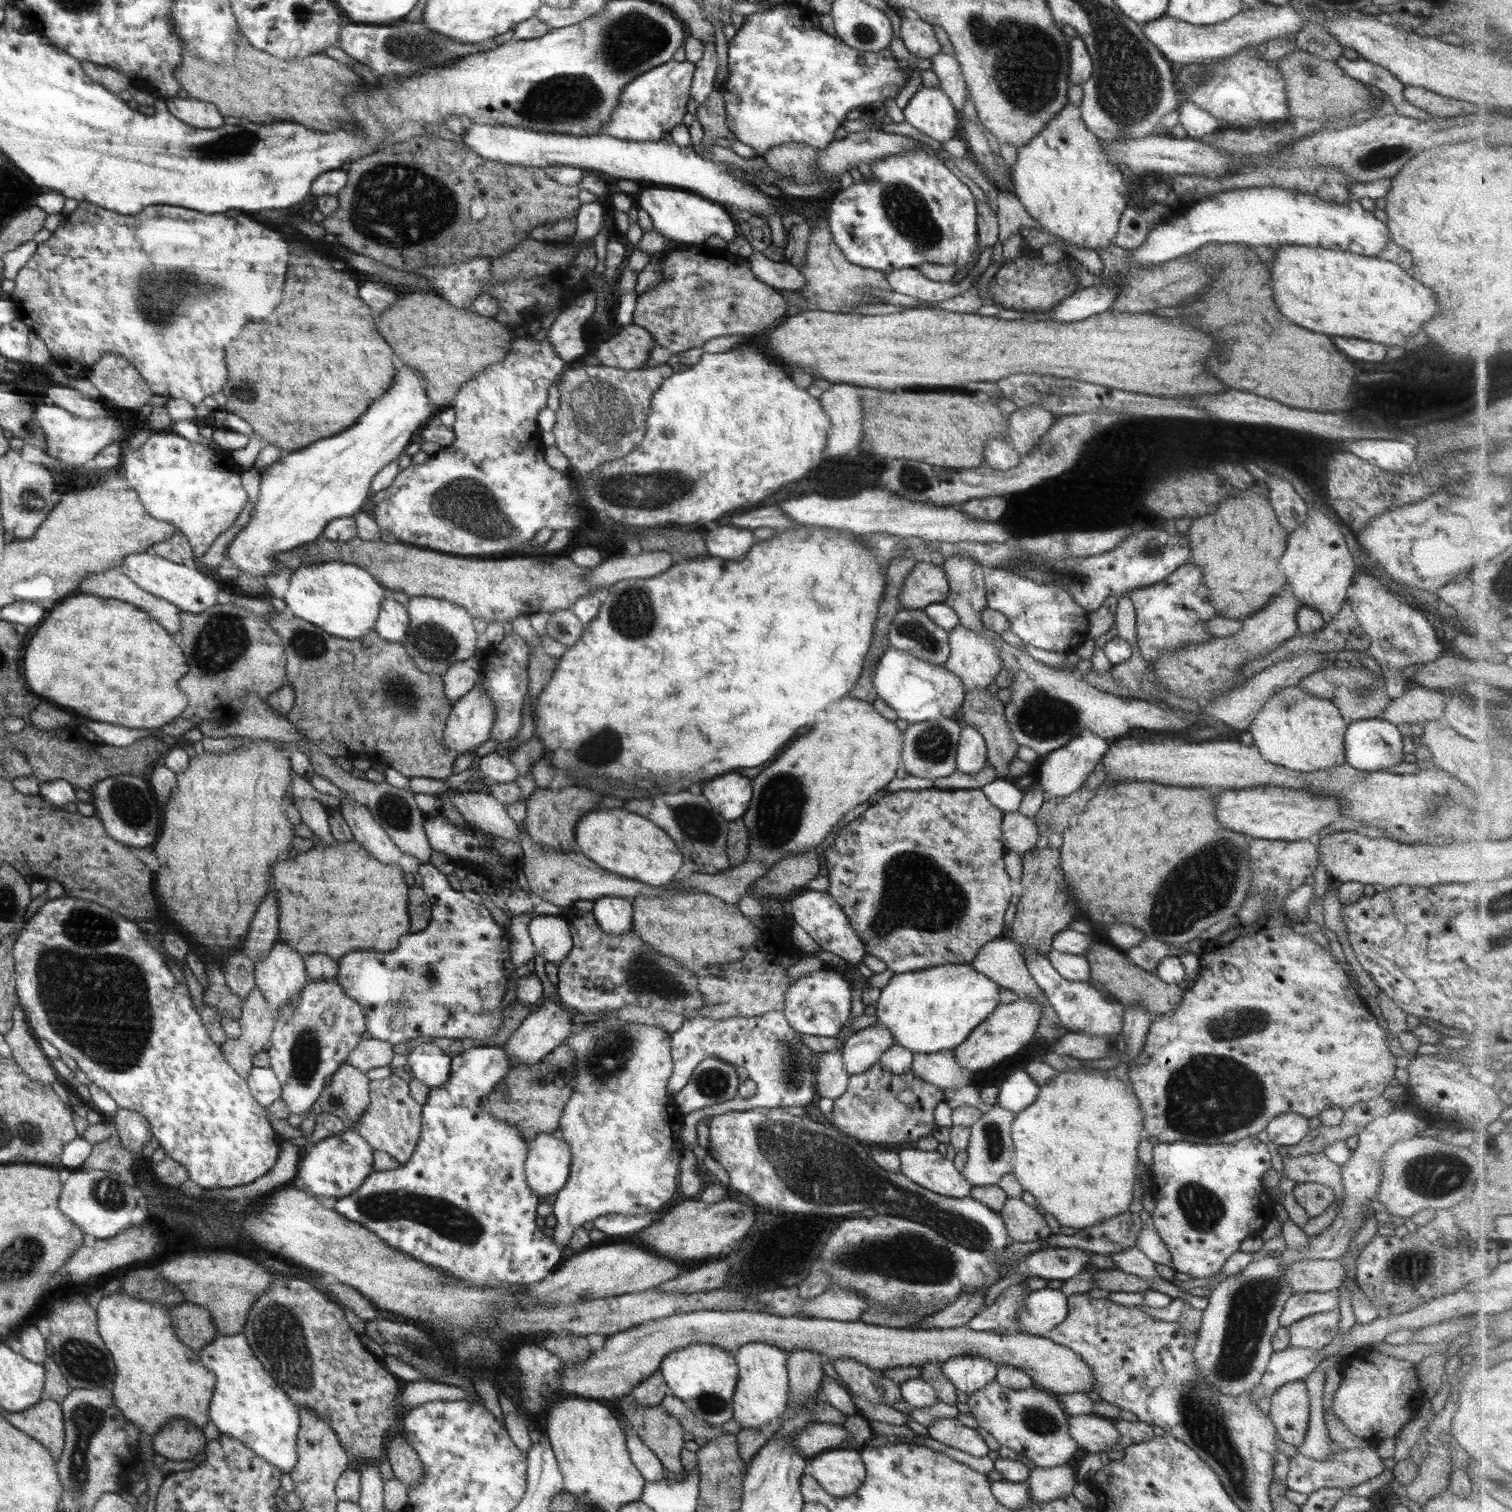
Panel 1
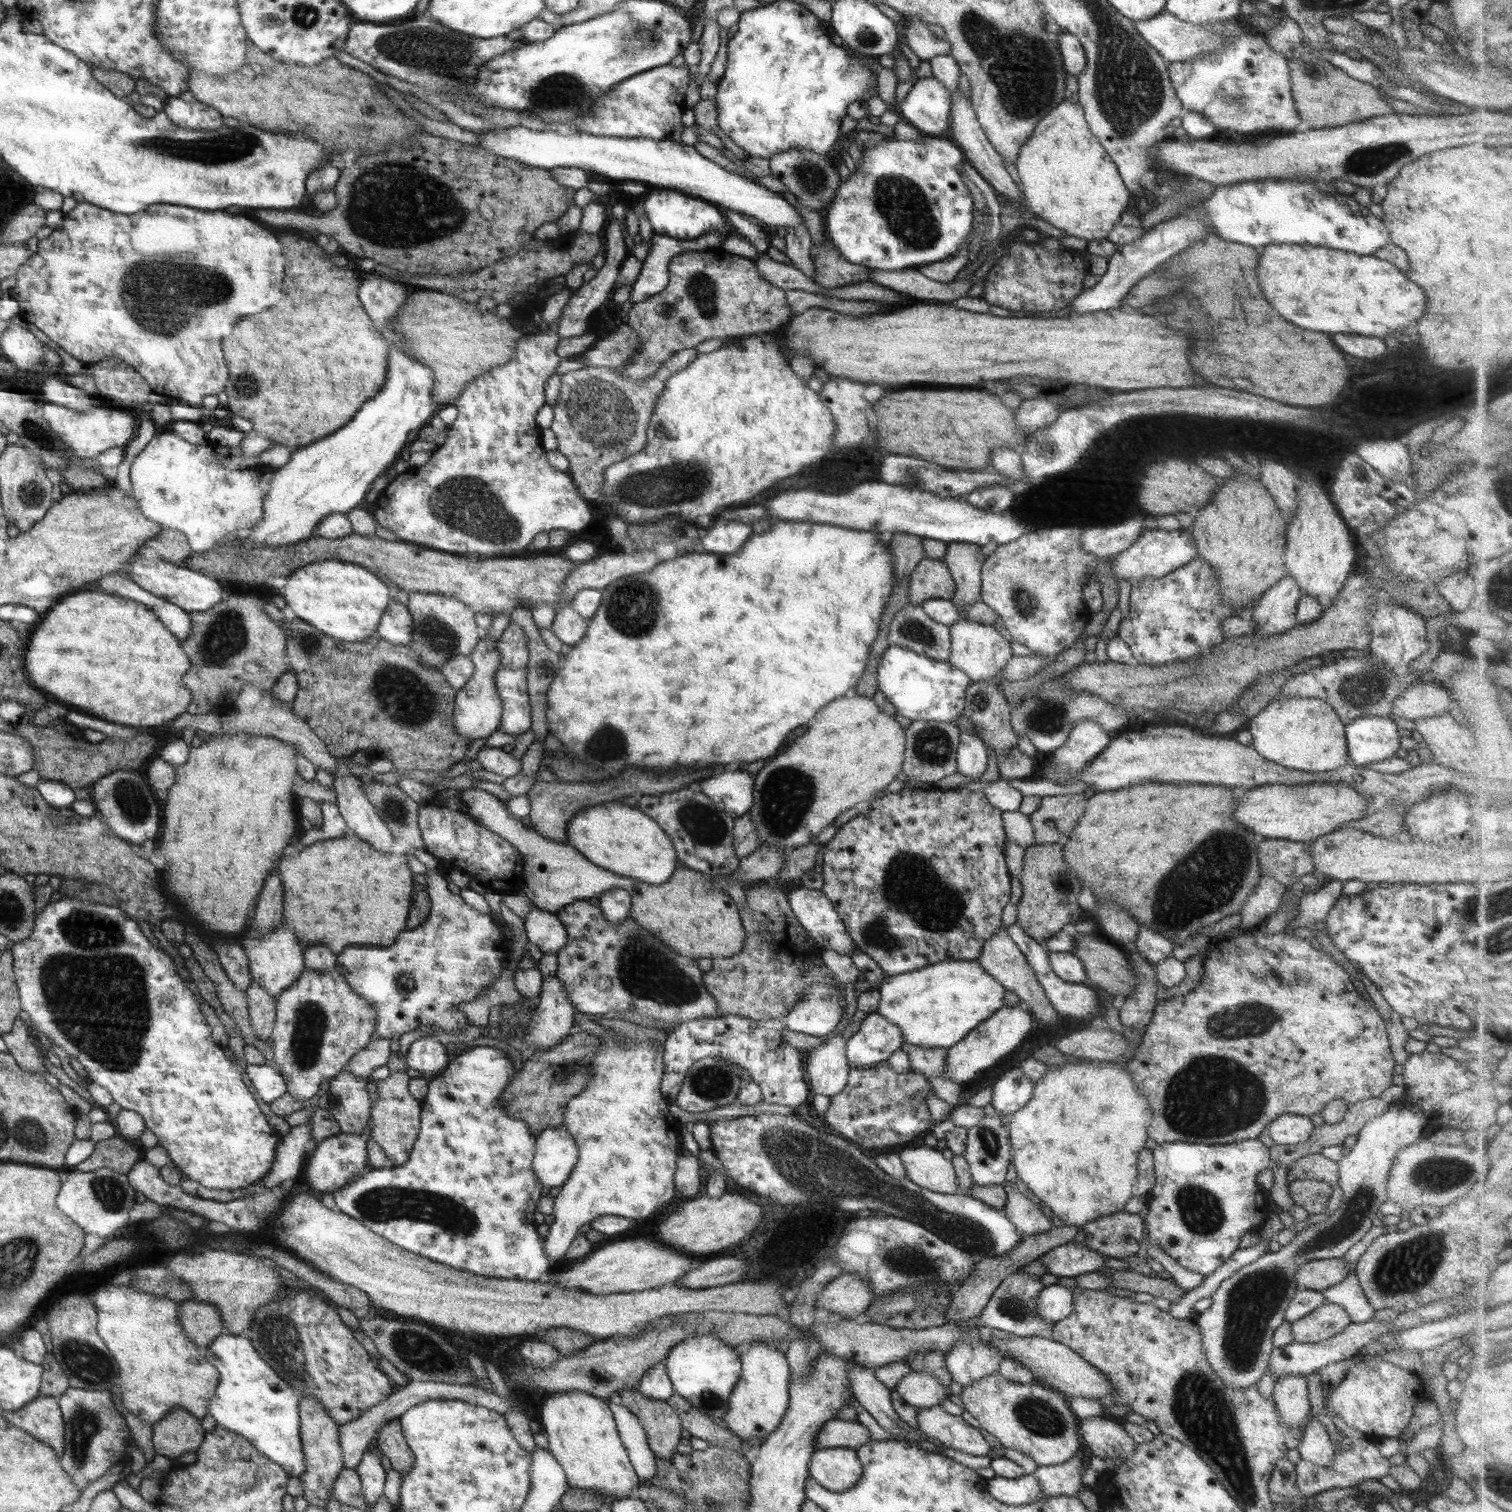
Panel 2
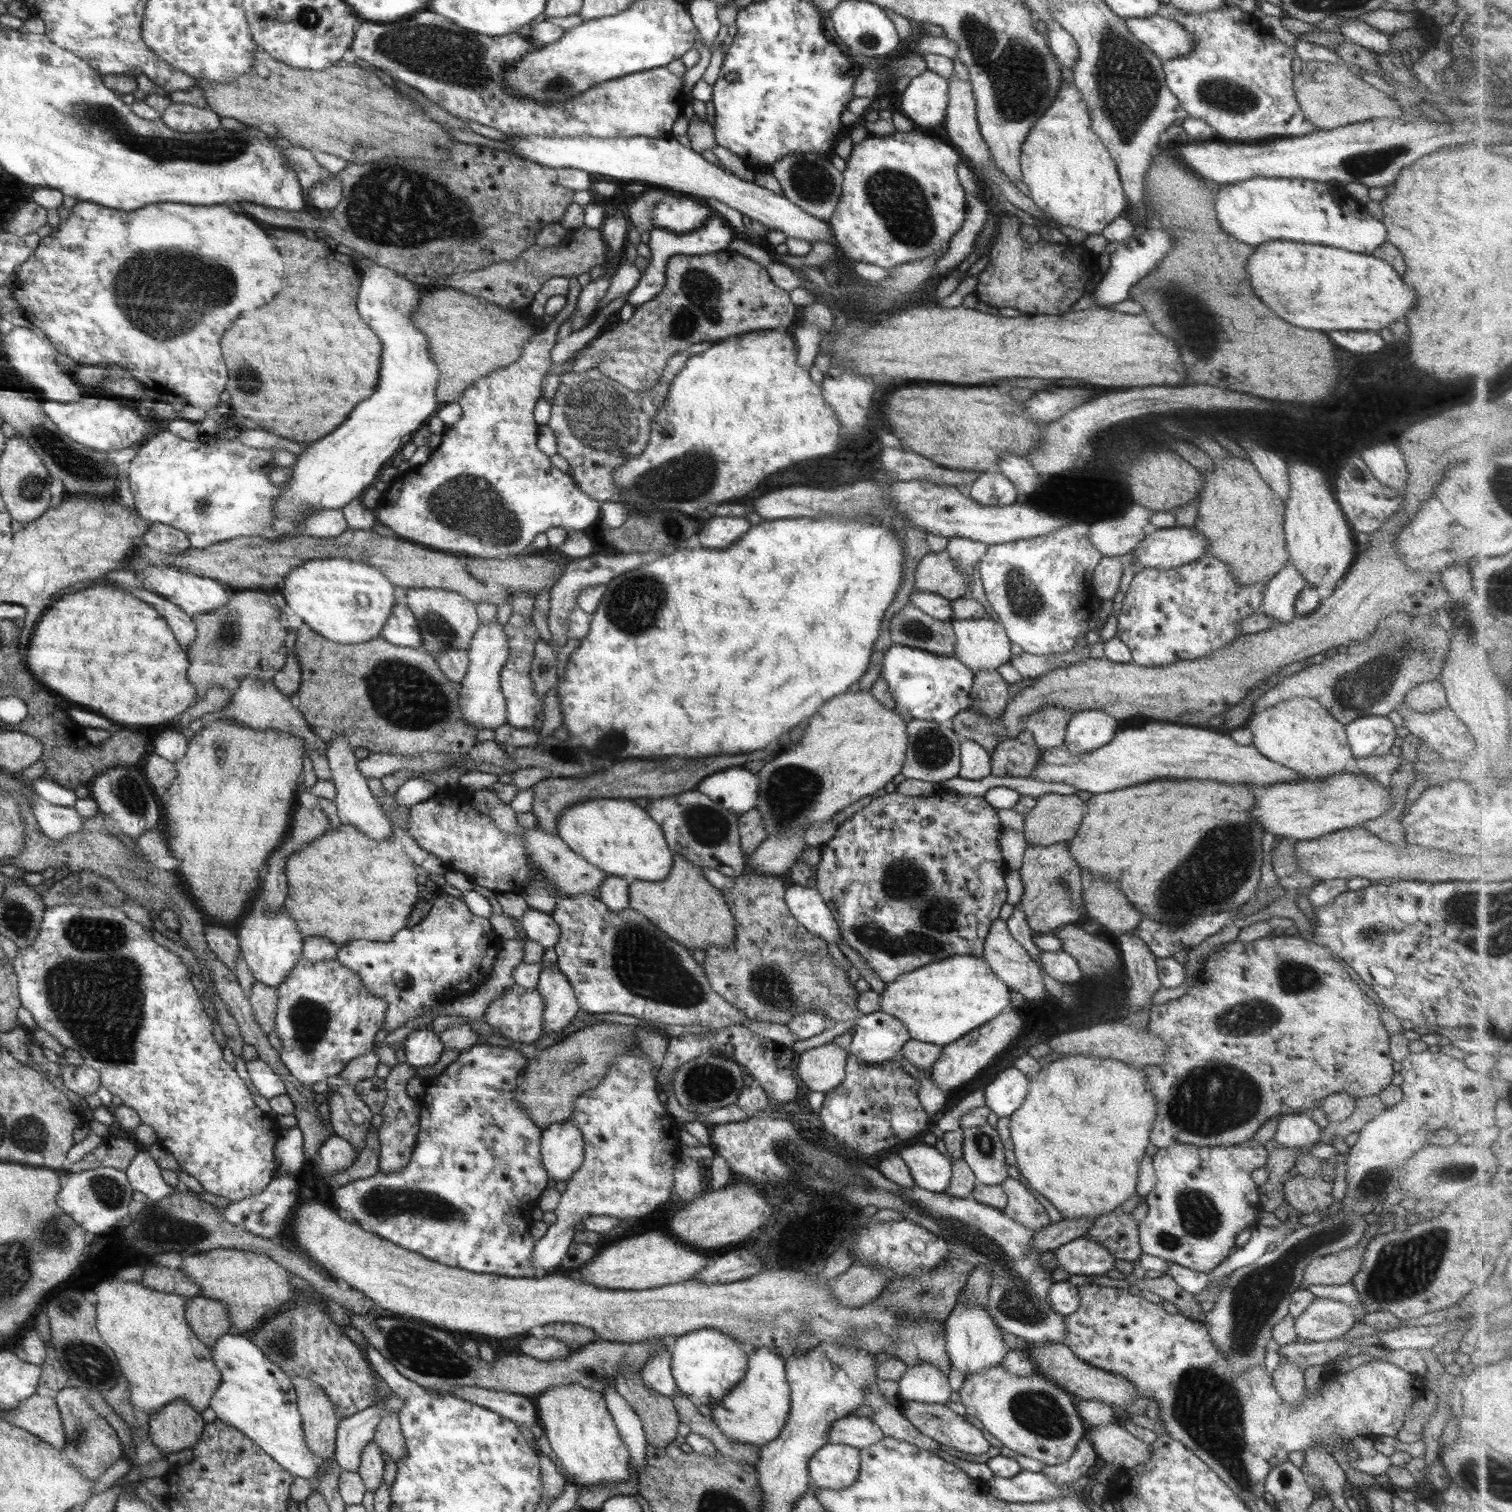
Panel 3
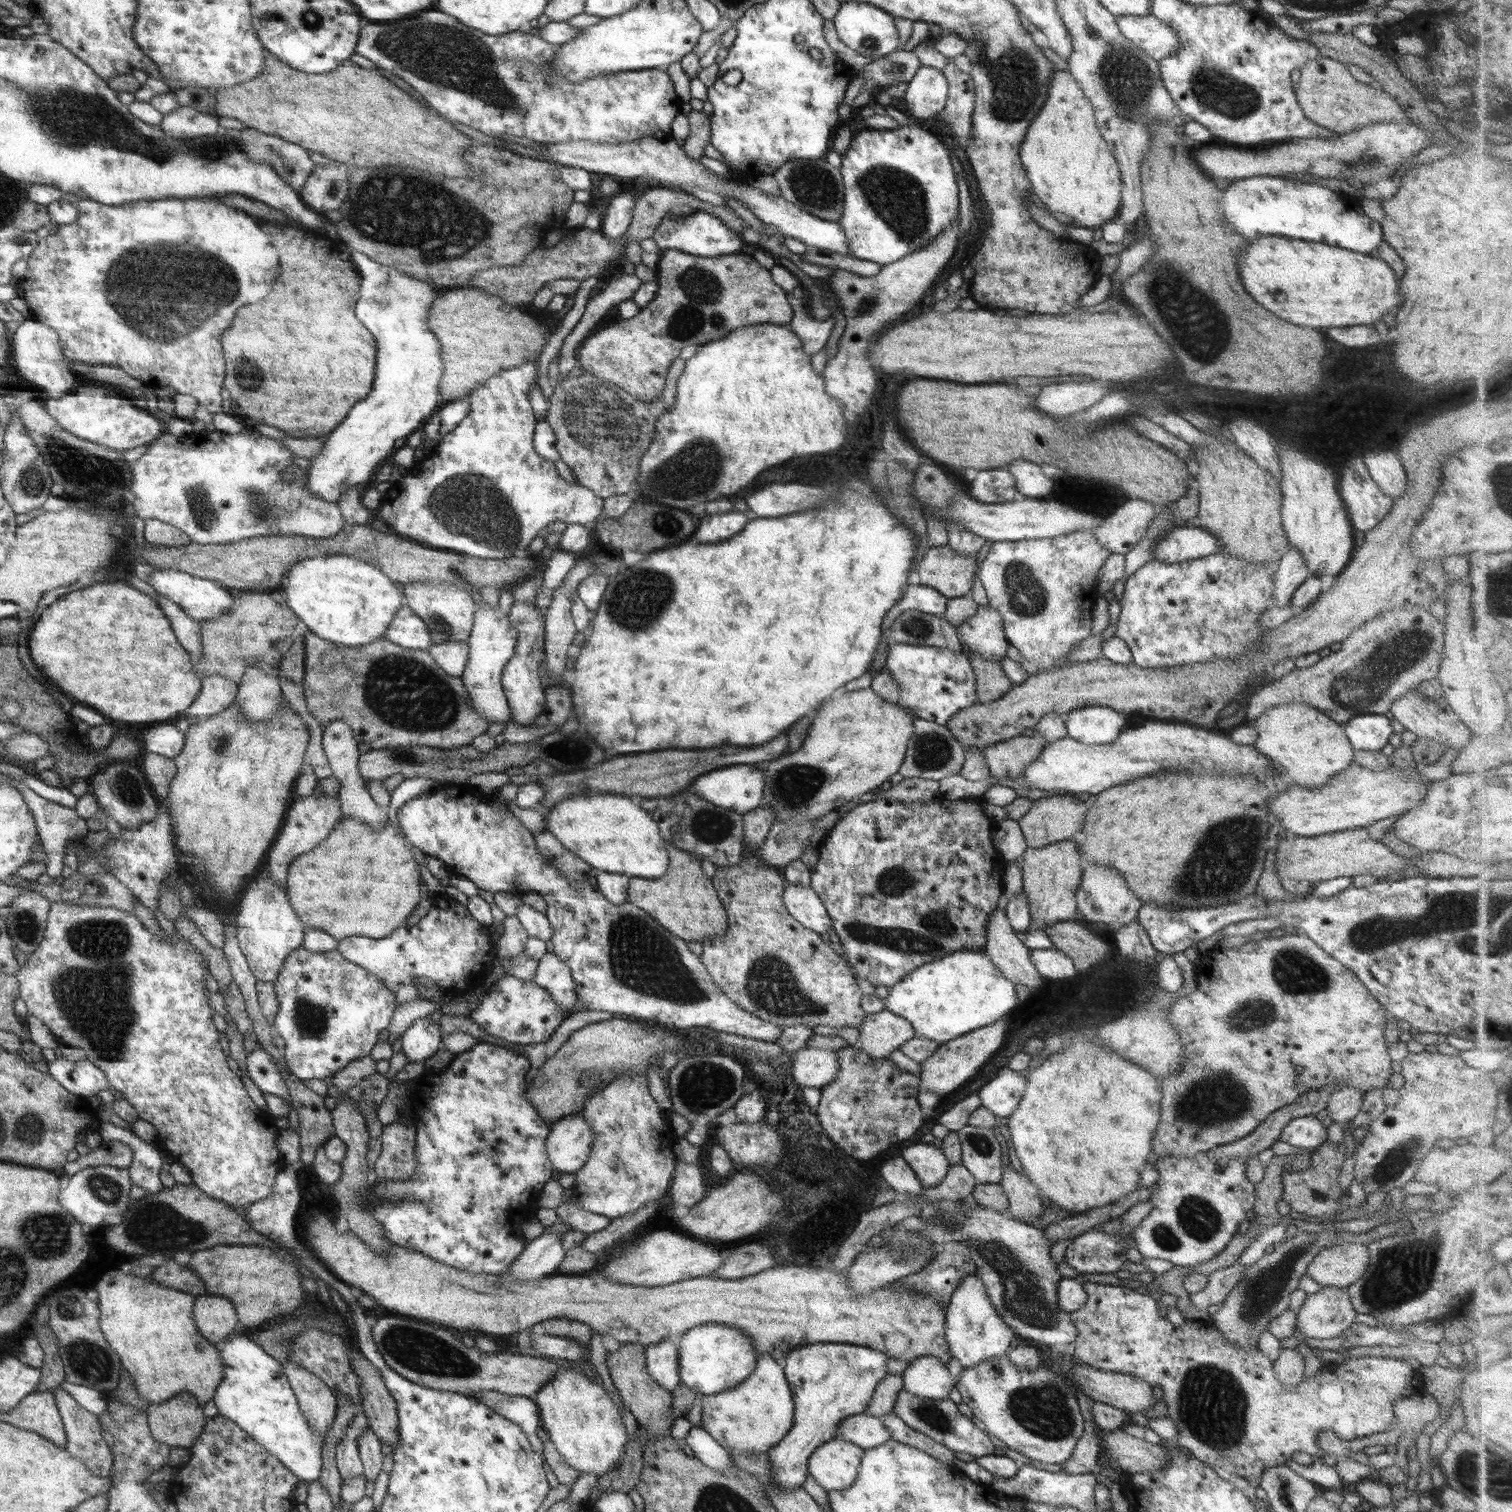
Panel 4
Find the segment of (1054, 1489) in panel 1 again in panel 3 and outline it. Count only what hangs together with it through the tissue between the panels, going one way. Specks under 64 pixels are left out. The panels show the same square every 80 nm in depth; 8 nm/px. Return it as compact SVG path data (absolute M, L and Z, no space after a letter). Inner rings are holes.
M1084 1438L1078 1445L1073 1455L1062 1464L1048 1466L1043 1469L1043 1473L1049 1476L1055 1483L1066 1485L1072 1490L1072 1495L1077 1495L1073 1482L1084 1475L1094 1471L1100 1463L1100 1458L1088 1438Z

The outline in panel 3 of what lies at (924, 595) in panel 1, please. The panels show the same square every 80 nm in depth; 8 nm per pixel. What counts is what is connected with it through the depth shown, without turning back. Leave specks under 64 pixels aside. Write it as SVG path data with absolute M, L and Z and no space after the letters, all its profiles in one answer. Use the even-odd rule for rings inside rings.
M947 550L930 551L918 563L915 588L939 594L950 601L962 598L969 590L969 582L959 571Z

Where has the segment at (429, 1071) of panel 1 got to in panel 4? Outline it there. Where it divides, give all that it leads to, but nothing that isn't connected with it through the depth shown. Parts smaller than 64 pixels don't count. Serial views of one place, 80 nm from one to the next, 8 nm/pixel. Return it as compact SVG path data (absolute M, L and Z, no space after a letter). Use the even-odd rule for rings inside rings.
M430 1017L419 1019L407 1028L400 1037L402 1052L410 1062L424 1062L442 1048L439 1024Z

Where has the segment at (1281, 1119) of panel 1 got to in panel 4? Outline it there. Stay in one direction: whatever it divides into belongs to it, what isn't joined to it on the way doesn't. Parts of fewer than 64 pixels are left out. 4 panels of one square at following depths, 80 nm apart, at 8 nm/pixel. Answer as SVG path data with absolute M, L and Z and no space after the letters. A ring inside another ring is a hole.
M1308 1115L1291 1120L1282 1129L1279 1139L1300 1151L1308 1148L1317 1149L1328 1138L1327 1127L1320 1122L1316 1115Z

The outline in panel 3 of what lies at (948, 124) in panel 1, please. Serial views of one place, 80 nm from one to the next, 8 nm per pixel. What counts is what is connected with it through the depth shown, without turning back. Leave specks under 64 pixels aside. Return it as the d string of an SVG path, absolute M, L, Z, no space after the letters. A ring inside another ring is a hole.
M926 69L915 76L910 84L895 98L896 109L914 122L914 126L921 131L923 128L936 128L944 122L948 104L949 82L933 70Z

